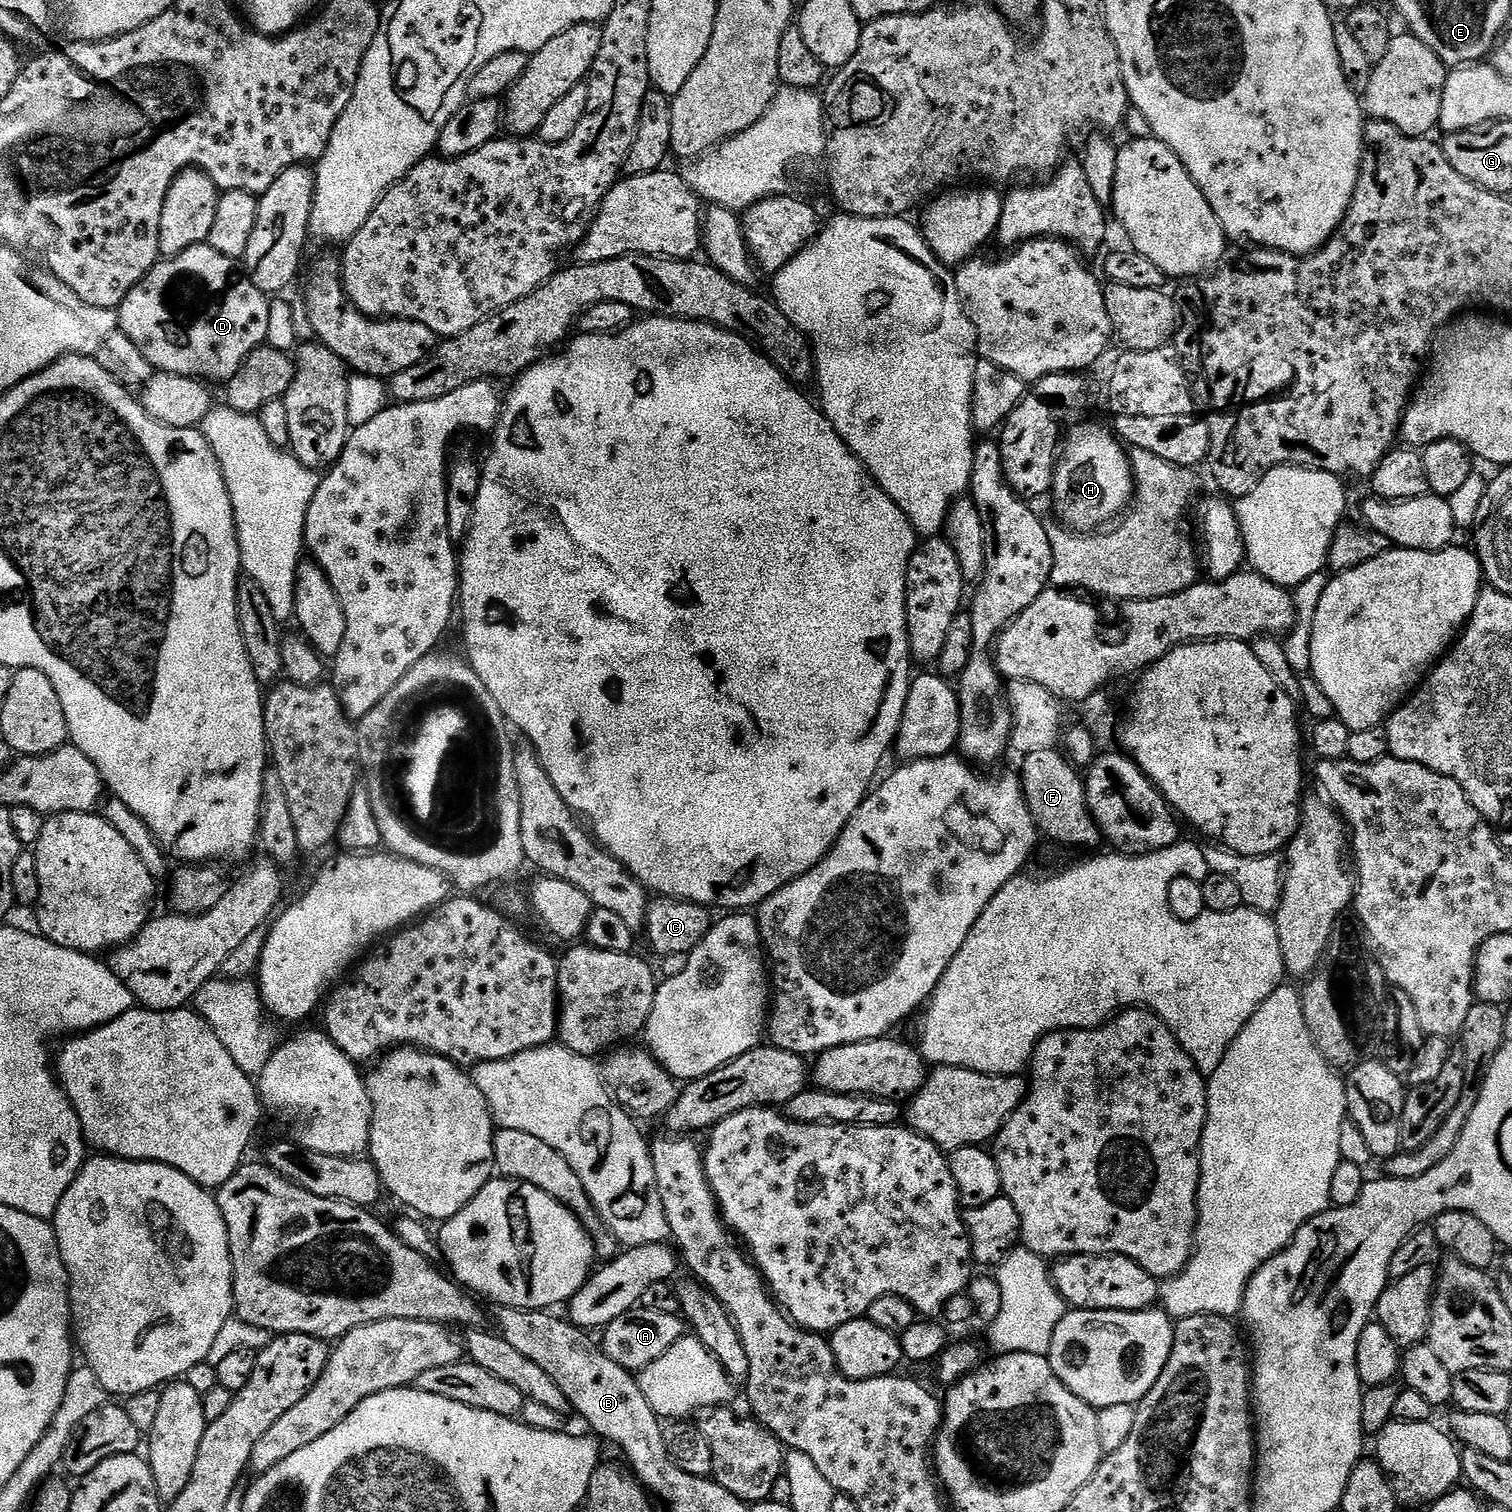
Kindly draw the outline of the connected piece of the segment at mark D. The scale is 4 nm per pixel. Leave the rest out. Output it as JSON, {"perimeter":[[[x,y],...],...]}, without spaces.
{"perimeter":[[[205,242],[198,246],[190,246],[190,250],[182,250],[182,254],[177,256],[157,260],[146,274],[146,278],[142,278],[142,282],[138,282],[138,286],[134,286],[134,290],[130,290],[130,294],[126,294],[126,298],[121,302],[118,309],[118,328],[130,338],[130,342],[134,342],[134,346],[138,346],[138,350],[142,350],[142,354],[151,362],[156,372],[192,376],[205,382],[213,382],[212,380],[227,382],[234,378],[234,374],[238,374],[238,366],[242,366],[245,358],[267,341],[266,330],[270,327],[271,309],[269,293],[258,290],[258,286],[254,286],[254,282],[250,282],[247,275],[238,267],[237,261],[226,258],[226,254],[218,254],[218,250],[214,250]]]}

